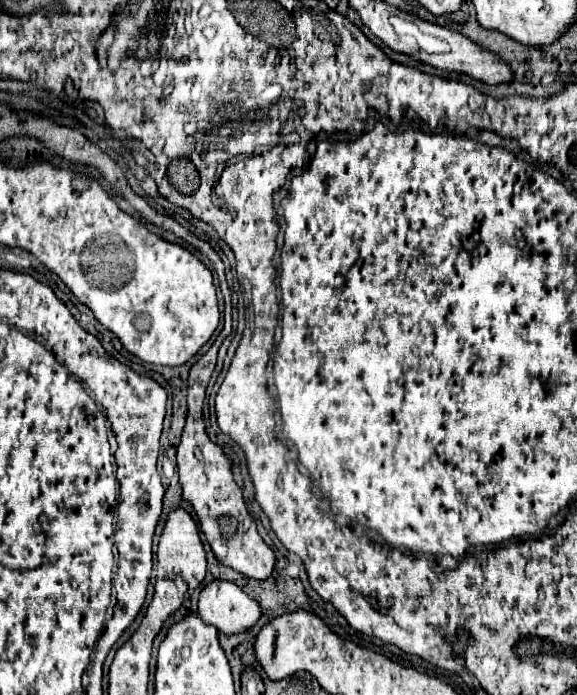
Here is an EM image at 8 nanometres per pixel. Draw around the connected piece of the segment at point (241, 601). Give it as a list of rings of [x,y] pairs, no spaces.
[[[214,580],[204,586],[198,598],[198,614],[224,634],[238,634],[252,628],[262,608],[240,586],[228,580]]]

